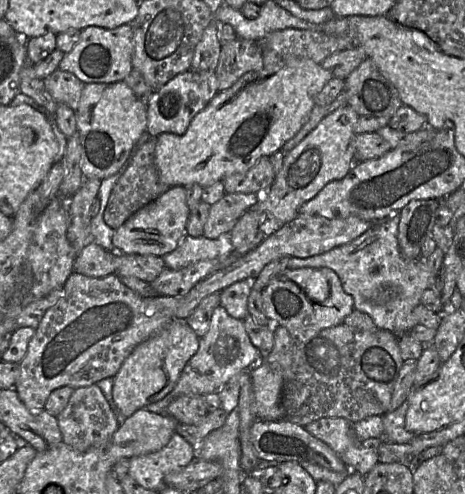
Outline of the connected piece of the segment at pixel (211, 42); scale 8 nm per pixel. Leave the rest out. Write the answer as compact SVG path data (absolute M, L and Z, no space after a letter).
M214 18L204 29L201 40L195 48L194 56L191 62L191 71L215 71L222 48L218 39L218 32L219 23Z

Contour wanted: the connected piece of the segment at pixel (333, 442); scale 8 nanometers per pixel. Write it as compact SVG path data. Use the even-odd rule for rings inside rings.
M342 417L318 419L304 428L317 439L325 442L342 459L351 472L366 474L379 462L379 438L359 441L352 430L352 424Z

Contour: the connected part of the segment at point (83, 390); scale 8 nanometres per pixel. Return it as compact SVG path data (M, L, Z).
M96 384L75 388L67 405L56 417L63 442L79 452L106 443L119 427L114 412Z

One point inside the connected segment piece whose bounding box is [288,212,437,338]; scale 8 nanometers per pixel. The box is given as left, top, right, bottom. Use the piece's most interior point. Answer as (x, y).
(385, 285)

